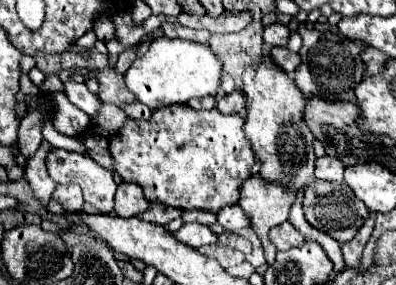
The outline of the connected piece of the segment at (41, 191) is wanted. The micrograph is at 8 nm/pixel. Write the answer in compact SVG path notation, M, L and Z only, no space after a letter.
M43 142L41 150L35 152L35 158L25 164L25 180L29 182L35 200L39 200L39 204L43 204L43 206L49 204L51 192L55 188L55 182L49 178L47 168L45 168L47 148L51 148L51 144L49 142Z

